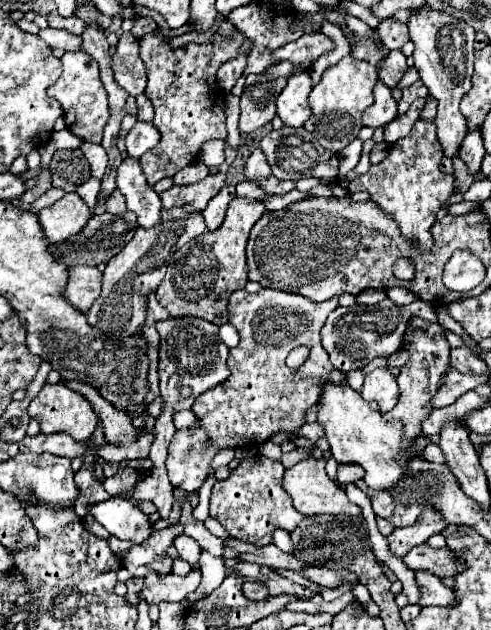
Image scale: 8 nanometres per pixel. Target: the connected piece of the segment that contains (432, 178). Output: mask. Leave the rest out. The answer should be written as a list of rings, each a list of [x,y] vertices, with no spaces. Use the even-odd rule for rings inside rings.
[[[418,119],[412,131],[404,139],[392,145],[390,153],[382,163],[372,165],[368,173],[360,175],[348,185],[348,193],[354,191],[370,193],[370,199],[396,219],[404,237],[418,241],[420,251],[432,247],[430,227],[436,221],[436,213],[440,211],[442,203],[452,195],[452,183],[454,183],[452,174],[440,171],[443,152],[437,139],[436,129],[433,120]]]

